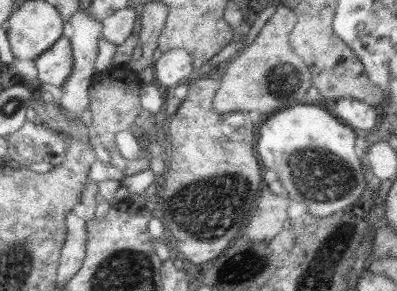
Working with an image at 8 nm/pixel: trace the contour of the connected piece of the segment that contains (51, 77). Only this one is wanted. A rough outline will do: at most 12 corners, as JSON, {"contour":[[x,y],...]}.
{"contour":[[61,37],[35,60],[40,85],[60,87],[73,68],[70,39]]}

